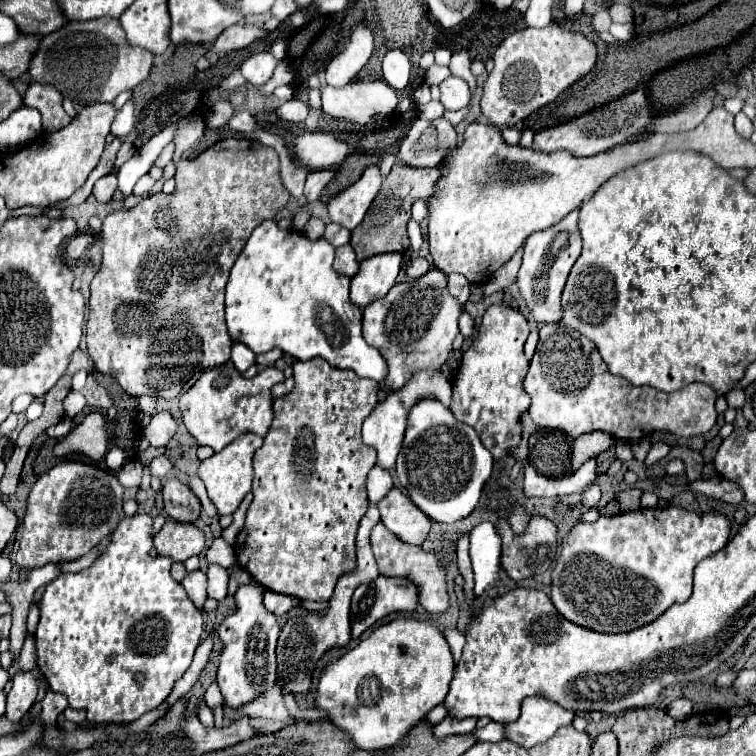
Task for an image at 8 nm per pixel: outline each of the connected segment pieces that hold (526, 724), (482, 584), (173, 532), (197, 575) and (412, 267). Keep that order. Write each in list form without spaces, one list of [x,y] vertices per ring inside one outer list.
[[[524,699],[518,721],[506,727],[506,739],[522,747],[534,747],[552,739],[560,727],[572,725],[574,719],[574,711],[568,711],[550,699]]]
[[[490,521],[478,523],[470,531],[470,559],[472,559],[472,571],[474,571],[474,593],[482,595],[488,587],[502,585],[500,579],[500,537]]]
[[[164,523],[154,535],[154,547],[158,555],[166,555],[172,561],[186,561],[192,555],[200,555],[204,549],[204,533],[190,523]]]
[[[196,569],[196,571],[192,571],[192,573],[188,573],[188,575],[184,577],[182,585],[184,585],[190,601],[192,601],[198,609],[204,609],[204,603],[206,603],[206,599],[208,599],[208,591],[206,591],[208,579],[206,579],[206,573],[202,573],[200,569]]]
[[[412,257],[412,261],[406,267],[408,277],[422,277],[430,269],[430,263],[424,257]]]

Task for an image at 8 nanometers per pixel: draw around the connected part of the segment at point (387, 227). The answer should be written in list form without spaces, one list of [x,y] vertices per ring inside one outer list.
[[[394,165],[390,175],[384,179],[384,185],[380,189],[380,195],[374,199],[372,207],[368,209],[368,215],[364,217],[364,223],[352,231],[350,245],[356,251],[358,261],[364,261],[378,253],[388,251],[404,251],[408,247],[408,235],[406,235],[406,223],[410,219],[410,207],[416,199],[428,199],[432,193],[432,187],[436,179],[440,177],[440,169],[414,169],[408,165]]]

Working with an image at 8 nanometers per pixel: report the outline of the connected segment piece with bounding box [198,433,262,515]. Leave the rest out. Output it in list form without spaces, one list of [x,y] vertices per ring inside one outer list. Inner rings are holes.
[[[244,433],[238,439],[234,439],[228,447],[224,447],[220,453],[214,453],[210,459],[204,459],[198,469],[198,477],[204,481],[210,501],[216,505],[220,515],[230,515],[238,509],[244,495],[252,489],[252,455],[262,445],[260,435]]]

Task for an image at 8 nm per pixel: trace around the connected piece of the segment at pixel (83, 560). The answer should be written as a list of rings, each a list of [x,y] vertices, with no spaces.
[[[90,551],[90,553],[86,553],[84,557],[80,557],[80,559],[76,559],[76,561],[70,561],[70,563],[62,563],[60,567],[62,567],[62,571],[72,571],[72,573],[78,573],[78,571],[84,571],[84,569],[88,569],[96,559],[100,557],[100,551]]]

